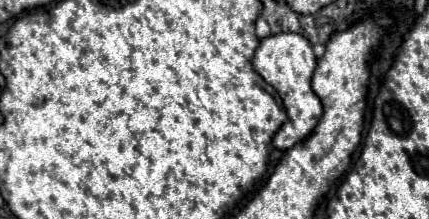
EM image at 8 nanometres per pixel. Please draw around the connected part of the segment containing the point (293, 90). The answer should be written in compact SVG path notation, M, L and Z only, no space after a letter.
M294 32L266 36L260 40L260 46L256 48L256 54L252 58L252 66L280 94L284 108L286 108L286 114L288 114L288 120L274 134L272 146L278 150L288 150L294 144L306 140L308 134L316 128L318 120L322 118L322 104L310 86L312 72L316 68L316 58L312 54L310 42L304 36L294 34Z

